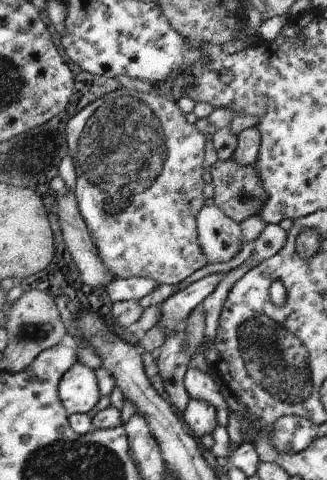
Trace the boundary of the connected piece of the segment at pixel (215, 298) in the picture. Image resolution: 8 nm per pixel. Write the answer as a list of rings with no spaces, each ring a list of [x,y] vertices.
[[[249,257],[237,268],[224,274],[223,280],[201,305],[205,312],[205,337],[209,337],[212,340],[215,339],[216,329],[218,329],[219,324],[219,315],[227,295],[230,293],[232,286],[256,265],[258,265],[258,263]]]

